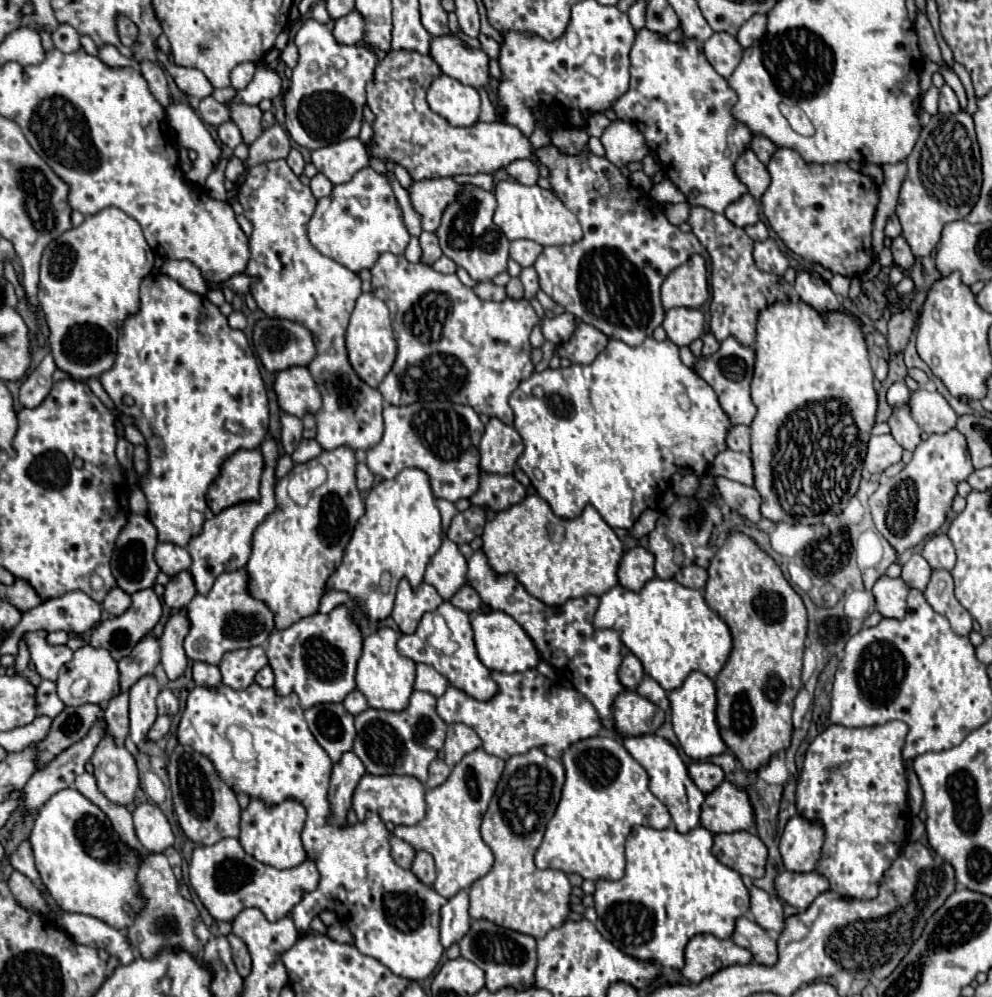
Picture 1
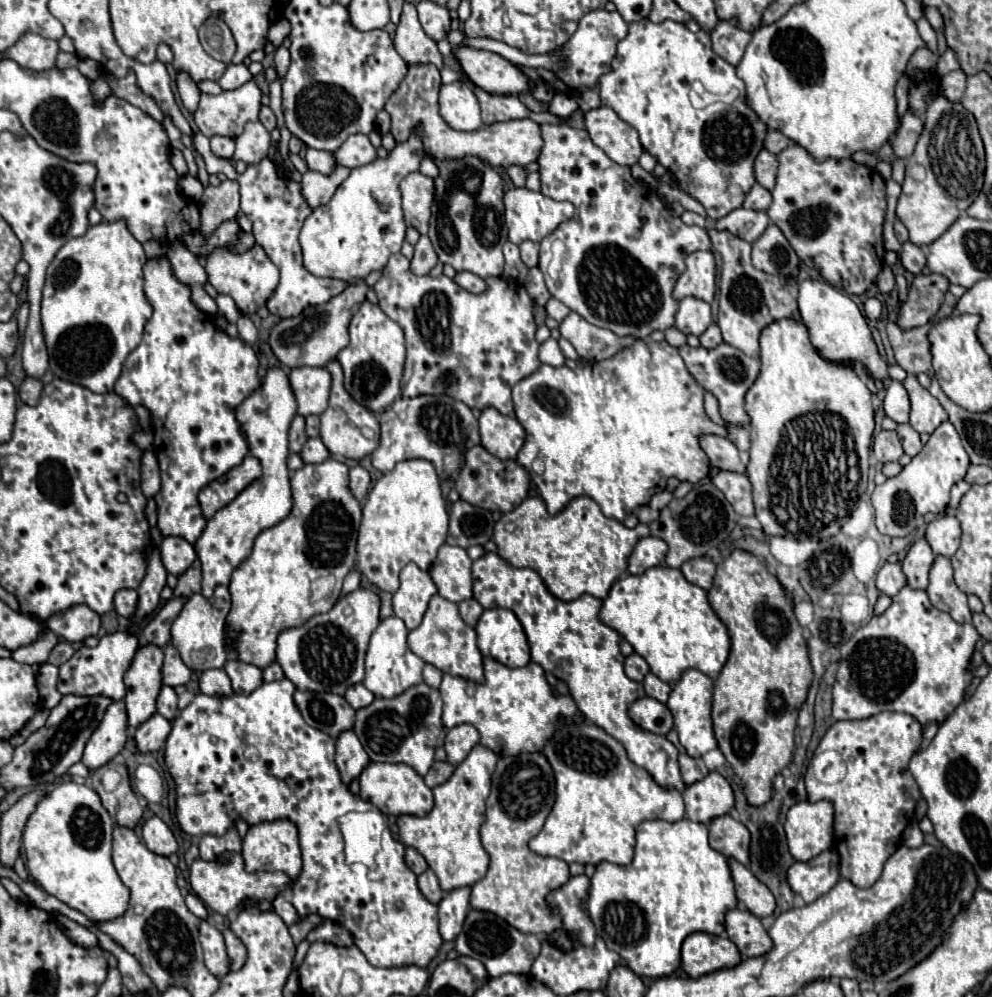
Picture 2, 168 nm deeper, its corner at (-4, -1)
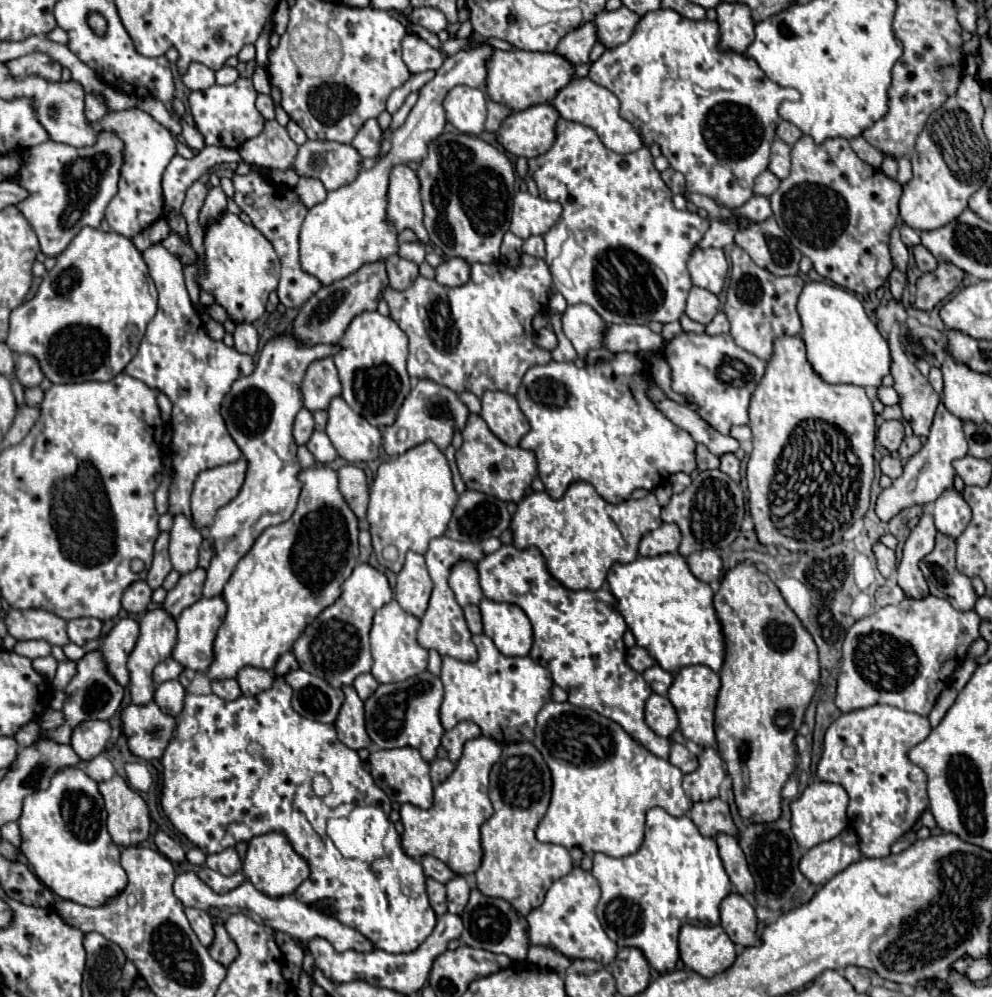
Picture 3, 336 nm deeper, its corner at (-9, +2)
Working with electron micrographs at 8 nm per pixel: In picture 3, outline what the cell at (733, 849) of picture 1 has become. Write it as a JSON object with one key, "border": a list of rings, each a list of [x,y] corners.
{"border":[[[720,798],[694,804],[692,820],[698,826],[698,830],[708,838],[716,838],[718,834],[730,834],[730,836],[738,838],[738,830],[734,830],[734,820],[730,816],[730,808]]]}

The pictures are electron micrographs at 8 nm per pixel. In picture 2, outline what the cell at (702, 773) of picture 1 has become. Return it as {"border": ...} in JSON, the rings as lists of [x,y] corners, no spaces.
{"border":[[[687,753],[679,755],[679,769],[681,769],[681,779],[691,785],[695,781],[701,781],[701,777],[705,777],[709,773],[709,769],[705,767],[703,759],[695,759],[689,757]]]}

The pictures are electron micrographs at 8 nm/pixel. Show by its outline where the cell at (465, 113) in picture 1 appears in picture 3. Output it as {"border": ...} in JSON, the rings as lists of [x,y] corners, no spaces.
{"border":[[[470,86],[452,88],[444,98],[444,110],[448,122],[456,126],[460,132],[474,136],[484,132],[486,106],[482,90]]]}

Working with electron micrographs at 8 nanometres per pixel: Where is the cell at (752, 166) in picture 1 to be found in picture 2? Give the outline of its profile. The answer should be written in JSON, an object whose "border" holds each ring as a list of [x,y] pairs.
{"border":[[[761,149],[761,153],[755,159],[755,177],[757,183],[765,185],[765,189],[773,189],[775,177],[777,177],[777,155],[769,153],[767,149]]]}

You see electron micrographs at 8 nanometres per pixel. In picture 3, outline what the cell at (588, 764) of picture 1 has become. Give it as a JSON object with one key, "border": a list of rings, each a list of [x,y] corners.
{"border":[[[548,702],[540,710],[536,722],[534,746],[542,752],[554,782],[550,808],[536,830],[536,838],[540,842],[560,844],[568,850],[578,846],[584,854],[602,852],[612,858],[622,858],[640,848],[644,840],[644,814],[648,808],[660,806],[672,816],[684,816],[688,812],[690,800],[682,790],[684,774],[668,760],[662,760],[642,748],[614,720],[604,718],[588,708],[576,708],[570,702]]]}

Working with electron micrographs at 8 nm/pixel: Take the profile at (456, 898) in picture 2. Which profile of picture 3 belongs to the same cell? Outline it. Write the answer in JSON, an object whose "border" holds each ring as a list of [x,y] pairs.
{"border":[[[456,876],[446,882],[446,890],[448,890],[448,912],[462,916],[472,890],[468,880],[464,876]]]}

